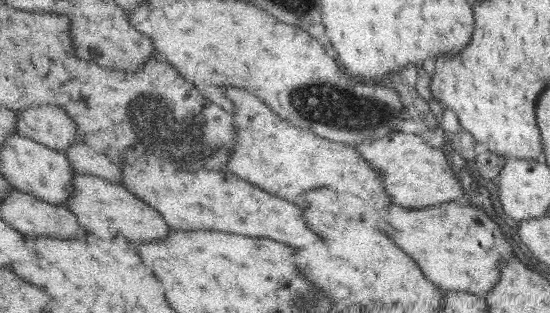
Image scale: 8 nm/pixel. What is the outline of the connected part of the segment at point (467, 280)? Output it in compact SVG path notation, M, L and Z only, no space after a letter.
M465 201L443 202L420 209L405 209L395 204L390 205L389 208L387 220L393 224L393 230L389 230L387 234L391 234L391 238L394 238L395 242L398 242L399 246L403 247L404 252L412 259L415 259L423 274L433 284L436 284L445 291L459 290L474 295L483 295L493 290L493 287L502 278L500 264L505 259L511 260L515 258L511 254L513 248L511 248L503 228L497 226L481 208L472 207L471 204Z

